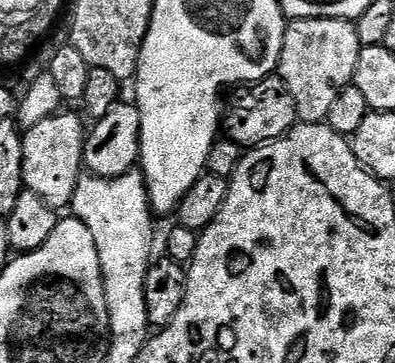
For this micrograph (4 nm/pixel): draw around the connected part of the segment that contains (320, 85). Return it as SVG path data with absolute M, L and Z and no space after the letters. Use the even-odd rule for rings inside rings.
M299 18L287 25L276 74L284 80L288 92L292 92L303 123L326 122L336 96L354 81L356 60L362 48L357 25L345 18Z

